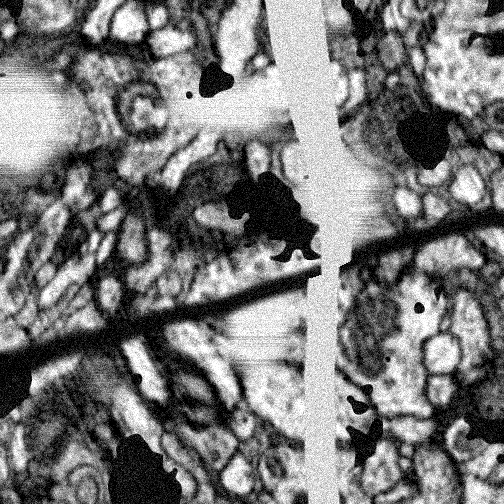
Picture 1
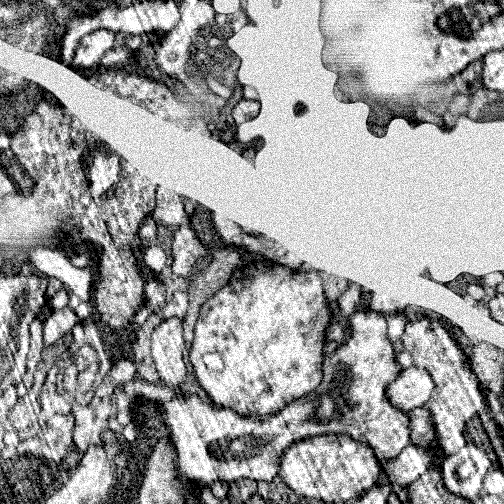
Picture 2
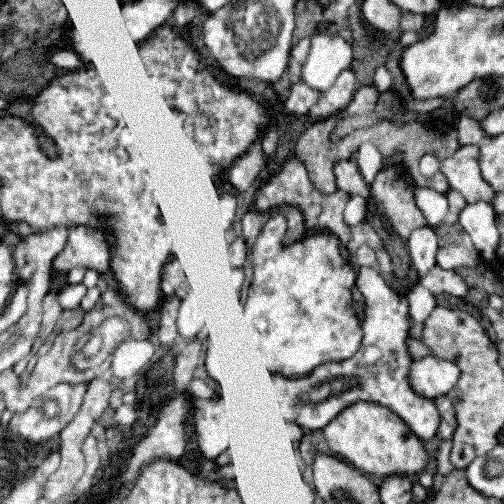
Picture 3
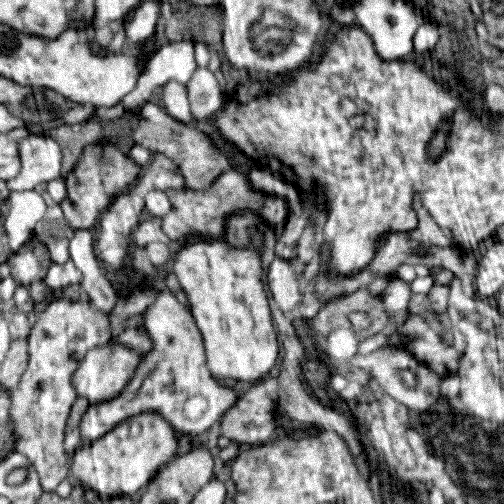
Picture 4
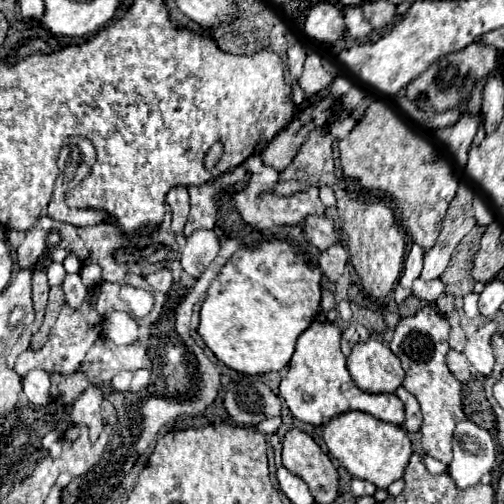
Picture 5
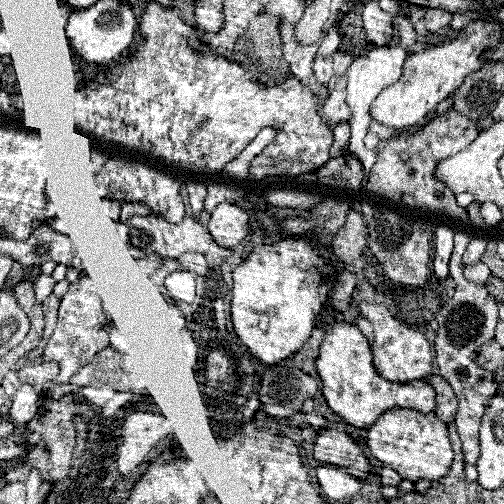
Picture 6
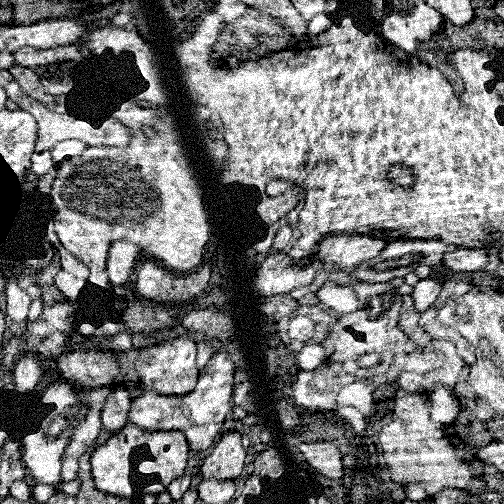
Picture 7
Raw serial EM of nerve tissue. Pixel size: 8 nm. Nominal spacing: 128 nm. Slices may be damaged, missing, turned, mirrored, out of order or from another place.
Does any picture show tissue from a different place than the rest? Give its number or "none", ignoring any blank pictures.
none

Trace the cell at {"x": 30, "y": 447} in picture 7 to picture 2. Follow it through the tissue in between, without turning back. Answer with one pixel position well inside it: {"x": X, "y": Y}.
{"x": 464, "y": 473}

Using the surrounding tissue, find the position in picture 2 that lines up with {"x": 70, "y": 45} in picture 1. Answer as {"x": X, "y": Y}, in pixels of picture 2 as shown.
{"x": 30, "y": 111}

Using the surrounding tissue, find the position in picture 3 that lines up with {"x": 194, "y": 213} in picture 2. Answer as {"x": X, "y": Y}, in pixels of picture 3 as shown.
{"x": 267, "y": 164}

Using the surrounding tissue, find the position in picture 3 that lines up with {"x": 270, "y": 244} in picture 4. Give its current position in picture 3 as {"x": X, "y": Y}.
{"x": 256, "y": 238}

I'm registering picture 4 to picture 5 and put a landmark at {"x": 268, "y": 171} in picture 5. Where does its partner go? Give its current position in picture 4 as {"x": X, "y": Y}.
{"x": 215, "y": 179}

